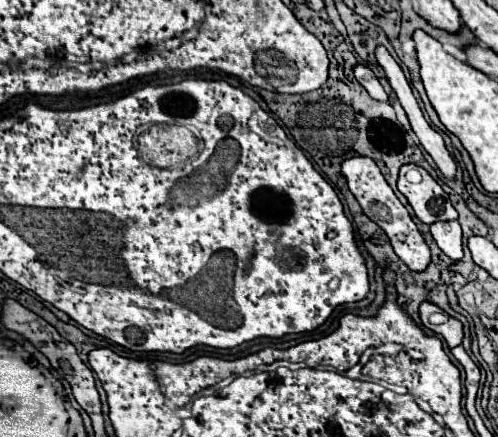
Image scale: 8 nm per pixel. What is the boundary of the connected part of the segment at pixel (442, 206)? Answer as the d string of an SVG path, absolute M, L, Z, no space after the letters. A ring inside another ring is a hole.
M414 163L400 167L398 189L402 195L406 195L422 223L430 225L434 221L450 221L458 217L458 211L454 209L448 193L440 187L440 183L432 179L426 169Z

